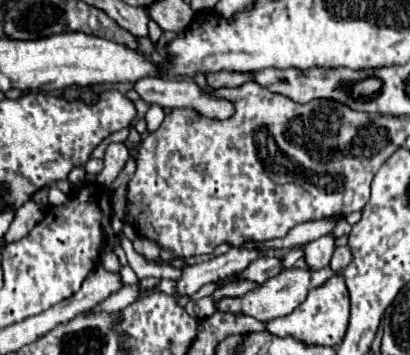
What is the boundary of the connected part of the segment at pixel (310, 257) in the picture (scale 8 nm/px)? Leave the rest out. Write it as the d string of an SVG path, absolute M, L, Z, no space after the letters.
M324 235L308 245L304 245L304 261L310 271L318 271L328 265L328 259L332 257L334 251L334 237Z

